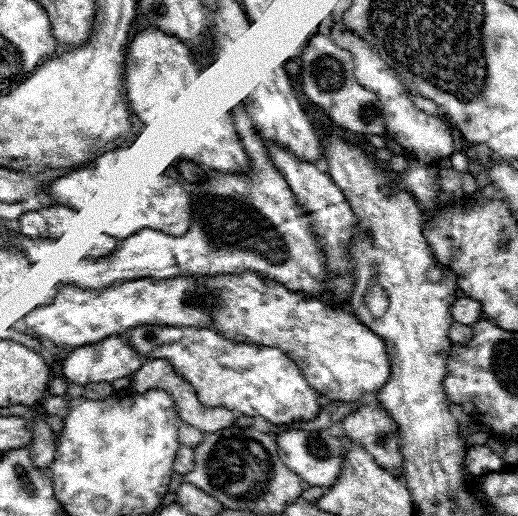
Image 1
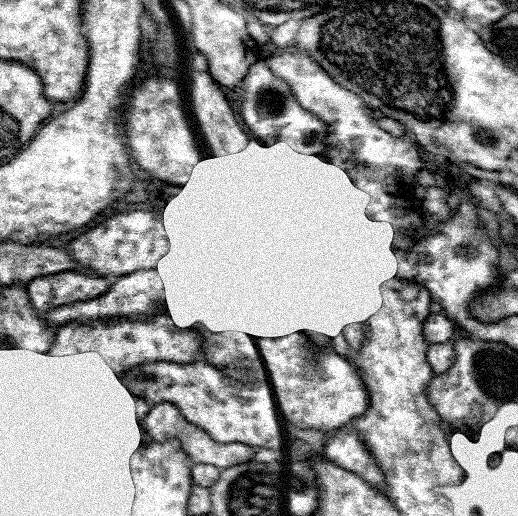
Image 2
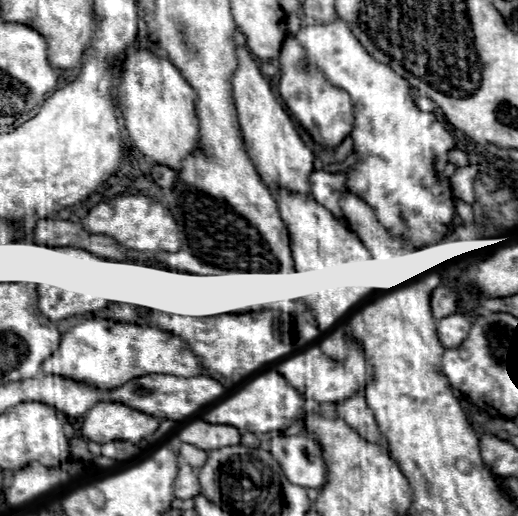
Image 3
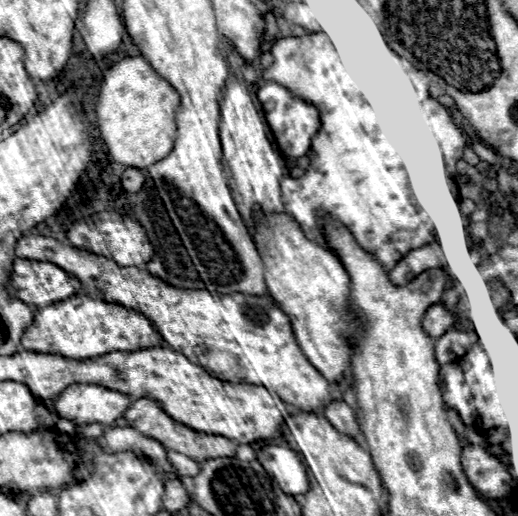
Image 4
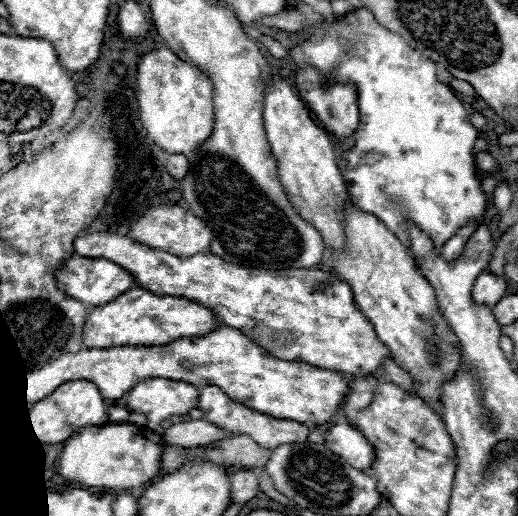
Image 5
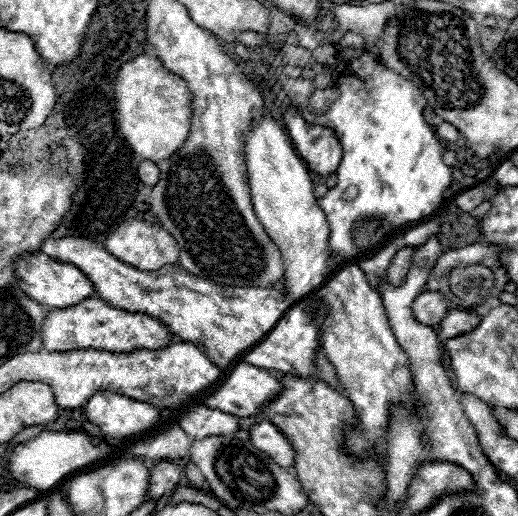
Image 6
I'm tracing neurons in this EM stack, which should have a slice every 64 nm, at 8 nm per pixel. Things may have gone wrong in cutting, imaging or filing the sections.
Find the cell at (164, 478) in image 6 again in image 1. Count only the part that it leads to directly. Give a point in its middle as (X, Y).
(185, 461)

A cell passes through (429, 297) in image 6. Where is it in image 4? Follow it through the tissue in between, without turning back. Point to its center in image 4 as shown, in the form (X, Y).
(439, 319)

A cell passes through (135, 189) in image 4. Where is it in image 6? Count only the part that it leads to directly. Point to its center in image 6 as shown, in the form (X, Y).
(149, 172)

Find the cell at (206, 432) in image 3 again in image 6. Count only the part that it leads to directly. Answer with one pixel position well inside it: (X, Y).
(195, 419)

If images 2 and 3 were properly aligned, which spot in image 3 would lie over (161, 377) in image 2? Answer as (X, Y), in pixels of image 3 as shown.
(172, 391)

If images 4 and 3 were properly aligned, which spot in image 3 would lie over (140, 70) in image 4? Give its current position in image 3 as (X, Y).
(154, 63)

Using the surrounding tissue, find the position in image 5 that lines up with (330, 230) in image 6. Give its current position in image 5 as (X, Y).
(354, 197)

